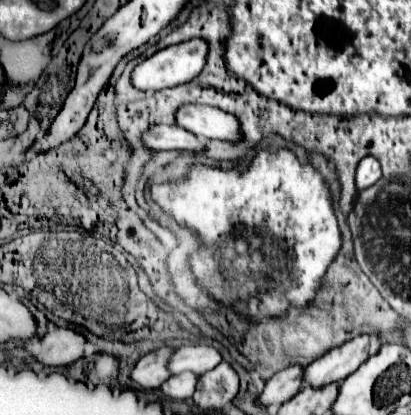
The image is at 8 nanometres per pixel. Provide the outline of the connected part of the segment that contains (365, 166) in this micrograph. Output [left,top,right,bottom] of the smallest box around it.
[356,157,382,191]

